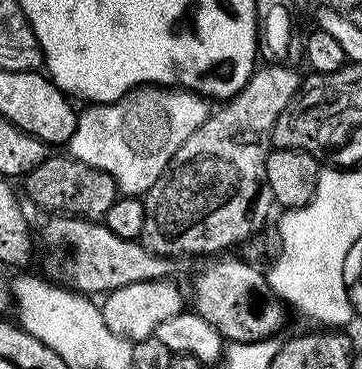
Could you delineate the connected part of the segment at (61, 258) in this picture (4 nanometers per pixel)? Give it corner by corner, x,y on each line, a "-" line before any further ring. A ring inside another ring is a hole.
51,216
43,226
43,246
55,265
55,270
63,274
66,289
84,296
106,295
125,284
138,282
154,282
168,277
172,263
160,254
151,254
138,241
121,240
121,236
113,236
109,228
89,218
72,218
70,216

